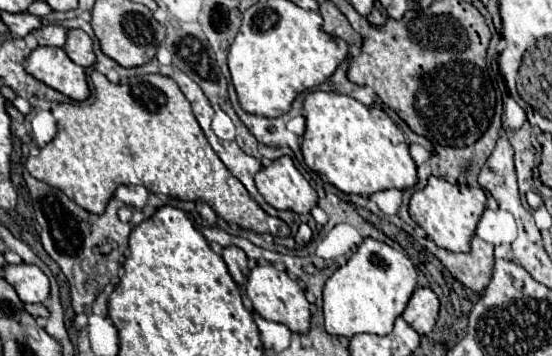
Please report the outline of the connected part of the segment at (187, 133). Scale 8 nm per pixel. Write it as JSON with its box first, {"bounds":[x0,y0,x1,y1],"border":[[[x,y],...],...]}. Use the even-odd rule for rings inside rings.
{"bounds":[25,71,287,235],"border":[[[93,71],[91,79],[95,81],[95,101],[89,105],[75,103],[57,103],[51,113],[57,121],[57,135],[49,141],[37,157],[29,157],[25,167],[27,171],[55,187],[61,189],[71,201],[83,207],[89,213],[101,215],[107,207],[107,201],[113,197],[119,185],[143,185],[155,195],[171,195],[181,201],[197,201],[203,199],[211,205],[211,209],[225,219],[227,223],[237,223],[243,229],[251,229],[255,233],[273,233],[287,235],[287,225],[278,217],[265,213],[247,193],[247,189],[237,181],[223,161],[213,153],[209,141],[203,135],[203,129],[197,125],[193,117],[191,105],[187,97],[181,93],[179,85],[165,75],[143,75],[135,77],[133,83],[113,85],[105,75]]]}

